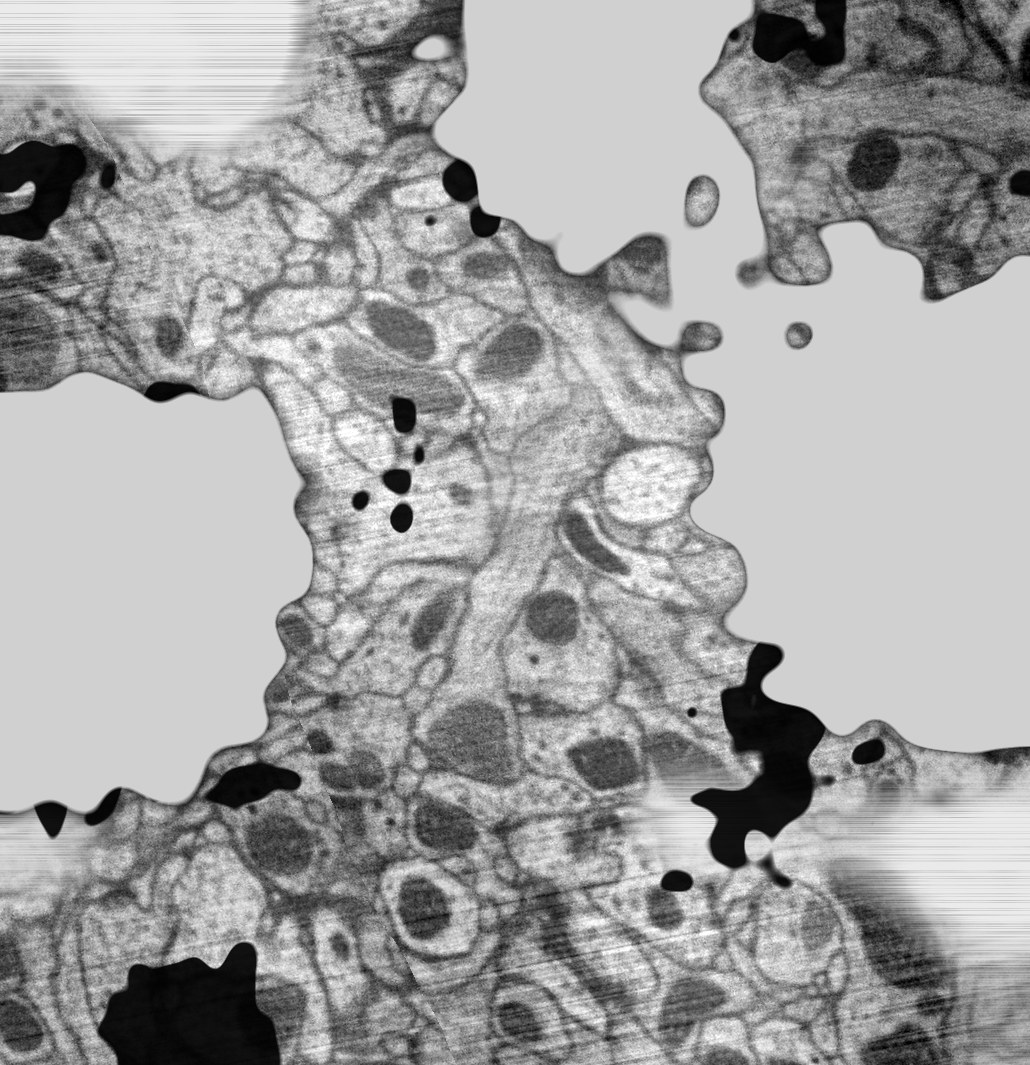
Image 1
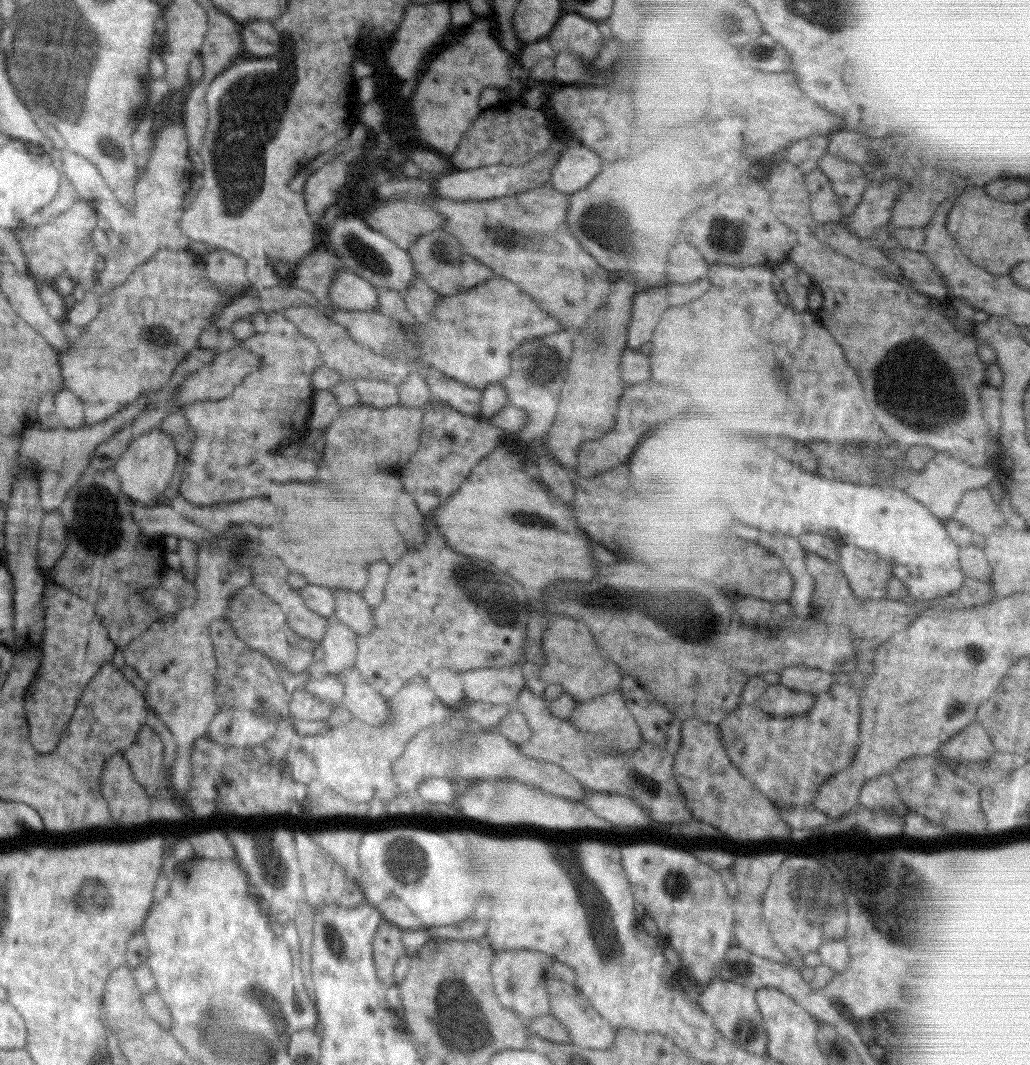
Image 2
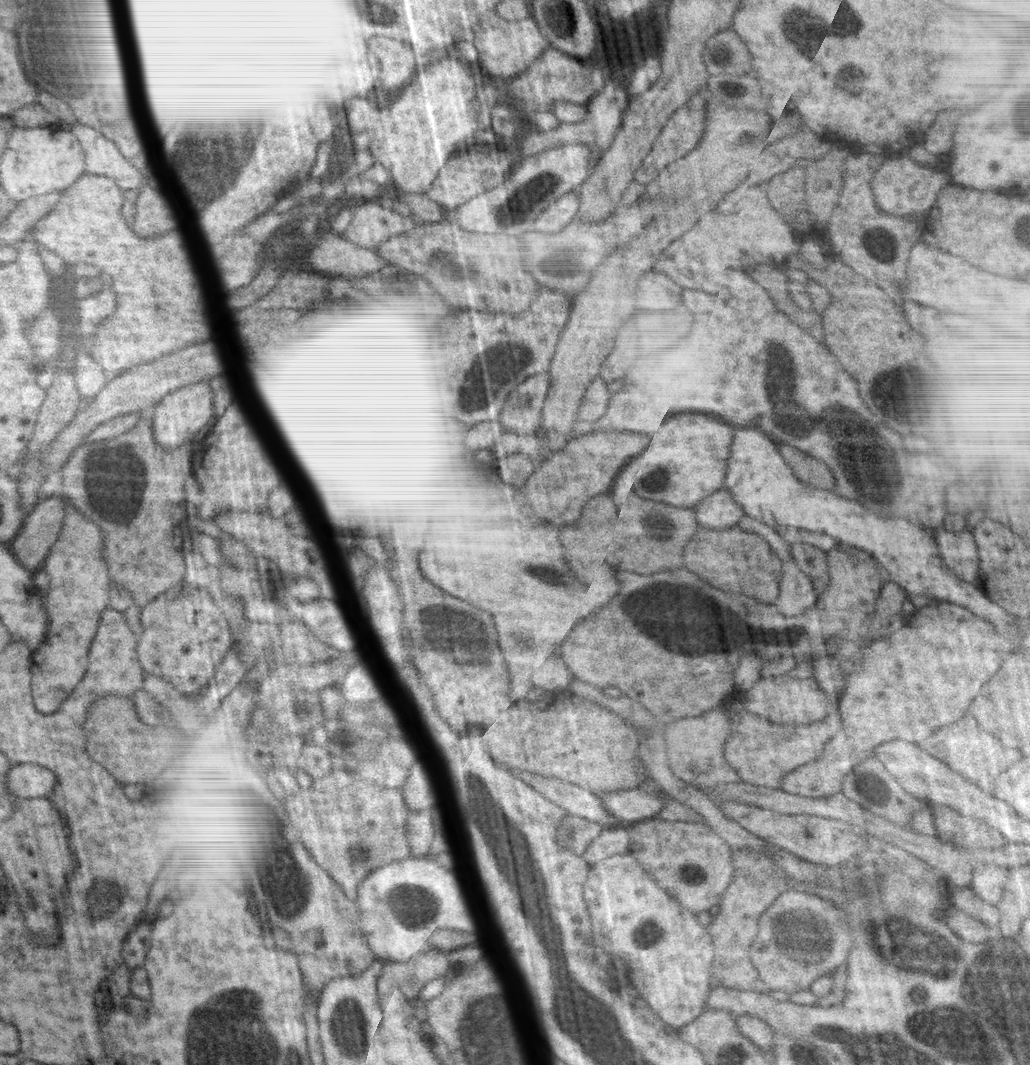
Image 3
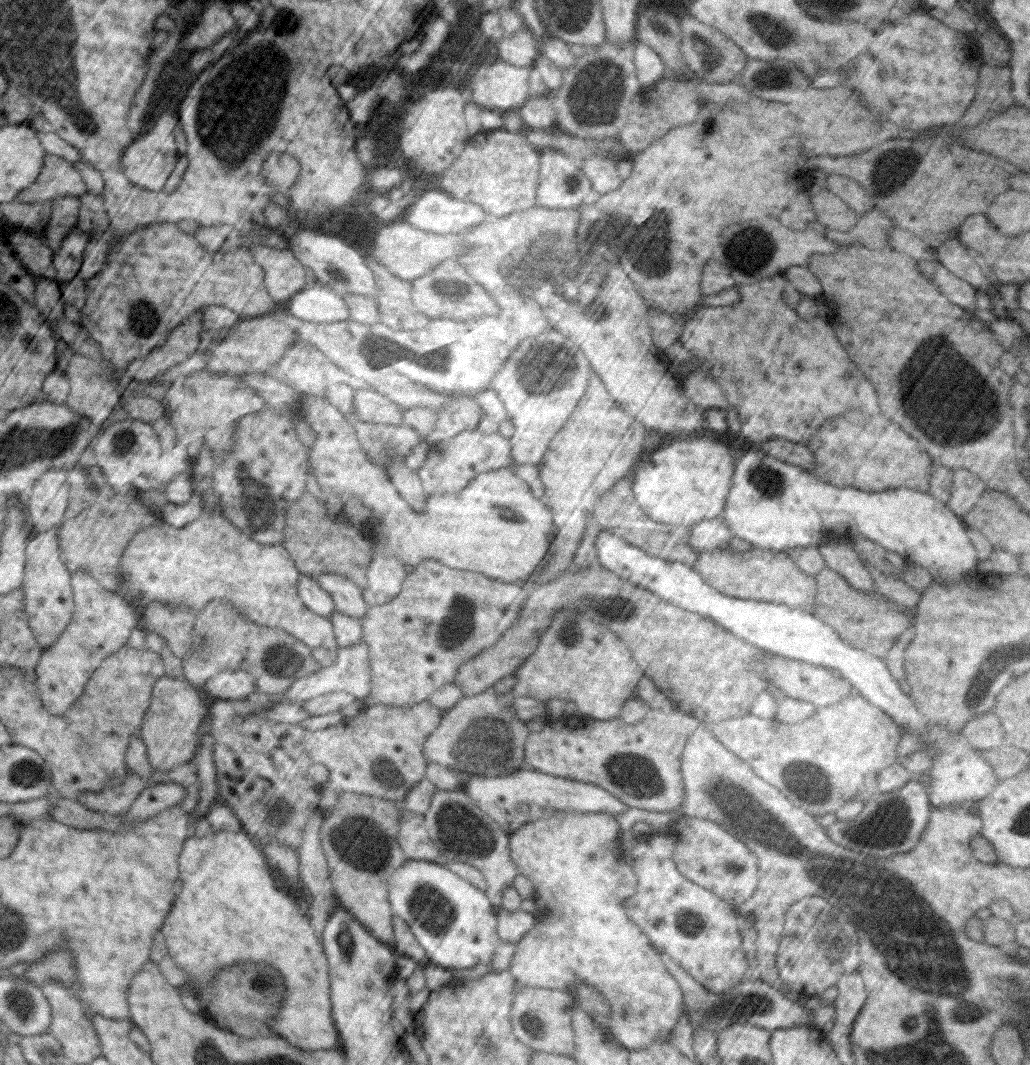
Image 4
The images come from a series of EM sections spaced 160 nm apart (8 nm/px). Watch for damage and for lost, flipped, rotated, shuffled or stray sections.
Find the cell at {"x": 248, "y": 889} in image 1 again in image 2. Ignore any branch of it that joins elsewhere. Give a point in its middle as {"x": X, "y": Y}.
{"x": 235, "y": 1005}

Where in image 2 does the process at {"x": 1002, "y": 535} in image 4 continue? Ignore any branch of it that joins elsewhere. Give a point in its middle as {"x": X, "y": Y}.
{"x": 978, "y": 511}

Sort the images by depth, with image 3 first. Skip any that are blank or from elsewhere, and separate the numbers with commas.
3, 2, 4, 1

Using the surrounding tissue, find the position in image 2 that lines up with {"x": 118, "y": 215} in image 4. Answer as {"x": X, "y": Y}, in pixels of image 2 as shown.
{"x": 132, "y": 234}

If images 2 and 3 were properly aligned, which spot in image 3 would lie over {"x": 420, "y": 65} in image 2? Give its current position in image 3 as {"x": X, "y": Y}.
{"x": 399, "y": 104}

